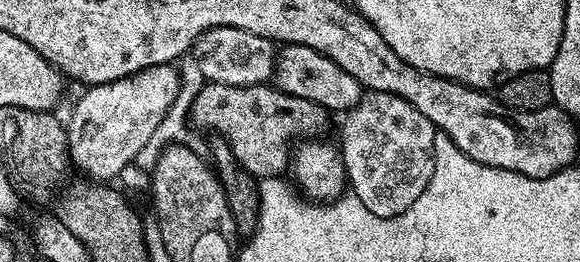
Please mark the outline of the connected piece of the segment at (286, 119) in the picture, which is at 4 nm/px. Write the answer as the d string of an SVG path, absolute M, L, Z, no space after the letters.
M207 81L196 96L190 117L199 131L215 130L217 137L230 145L238 165L261 180L285 175L285 170L287 173L292 158L290 141L321 135L318 133L326 126L328 111L312 100L285 94L270 84L233 87Z

